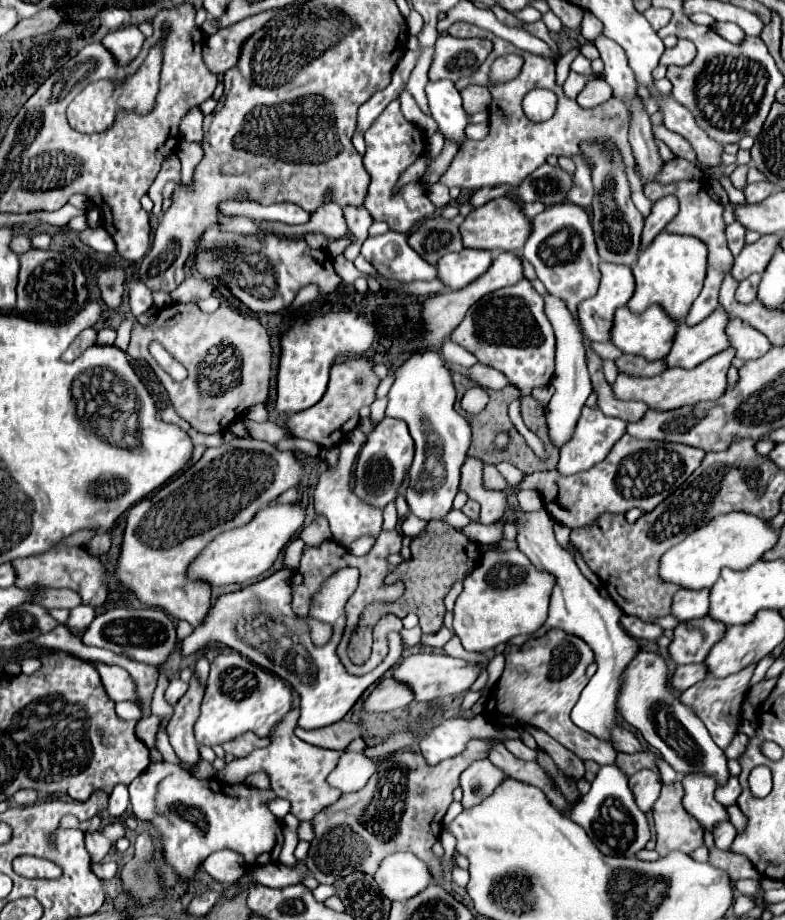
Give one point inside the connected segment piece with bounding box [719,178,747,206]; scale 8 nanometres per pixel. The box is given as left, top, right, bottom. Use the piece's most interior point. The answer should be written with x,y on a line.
735,196

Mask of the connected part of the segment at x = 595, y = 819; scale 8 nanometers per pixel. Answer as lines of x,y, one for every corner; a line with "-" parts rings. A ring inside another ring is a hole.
603,766
591,784
591,790
581,796
569,814
569,820
579,824
593,844
607,856
635,856
651,840
647,816
637,808
635,796
629,788
629,776
617,766

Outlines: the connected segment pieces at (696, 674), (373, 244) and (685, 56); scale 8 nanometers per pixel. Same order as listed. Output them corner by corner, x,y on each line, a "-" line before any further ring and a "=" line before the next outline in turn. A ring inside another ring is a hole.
687,664
687,666
677,666
673,678
671,678
671,686
679,692
691,688
693,684
701,682
707,678
707,664
=
393,230
377,238
367,238
361,246
361,256
371,262
385,278
393,278
399,282
433,280
437,276
435,266
427,264
407,244
405,236
=
679,40
675,48
667,48
659,60
661,66
687,66
693,58
695,58
697,50
695,50
695,44
689,42
689,40

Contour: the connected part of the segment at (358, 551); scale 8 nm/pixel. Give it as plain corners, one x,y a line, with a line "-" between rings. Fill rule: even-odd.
361,538
361,540
355,540
351,546
349,546
349,552
353,554
353,556
363,556
363,554
367,554
369,550
371,550
371,546
373,546
373,542
375,542
375,538

